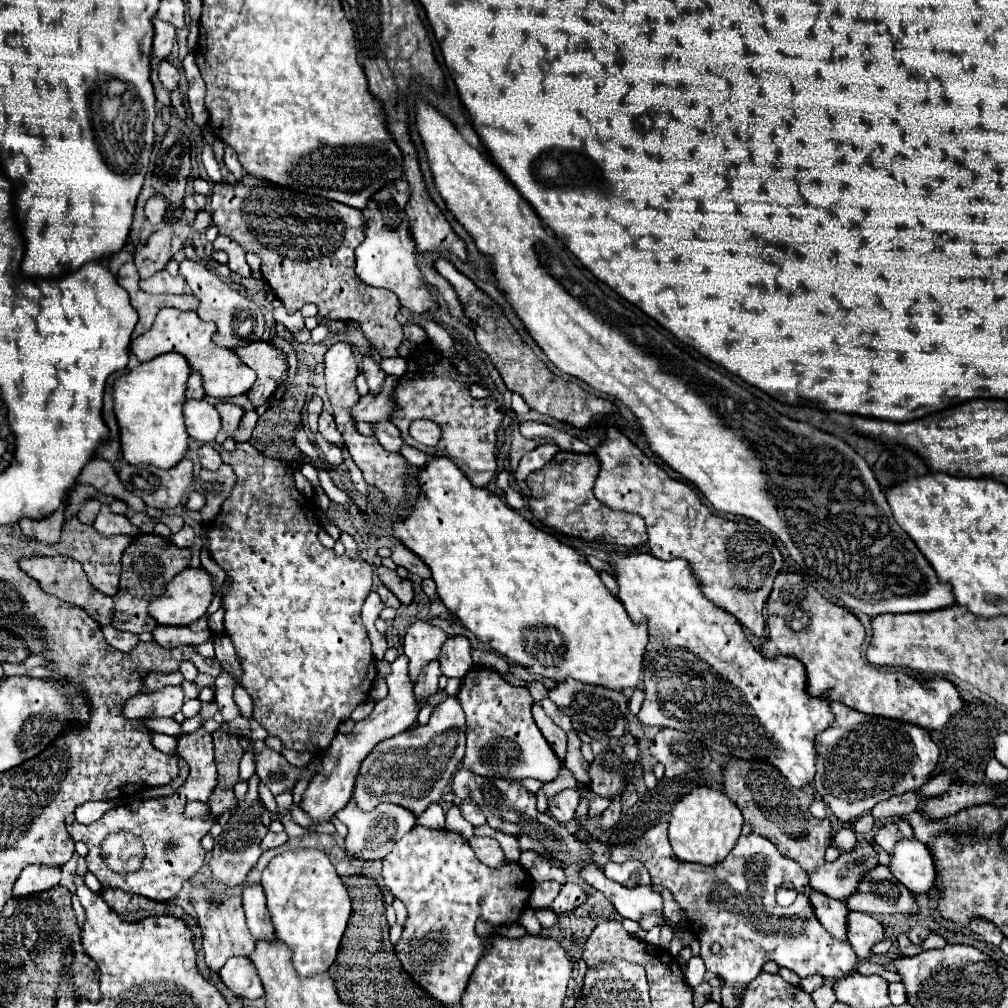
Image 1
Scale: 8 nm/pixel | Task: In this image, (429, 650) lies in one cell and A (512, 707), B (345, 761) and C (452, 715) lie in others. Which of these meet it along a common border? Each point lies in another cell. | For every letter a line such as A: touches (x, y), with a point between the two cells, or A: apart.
A: apart
B: touches (408, 669)
C: apart

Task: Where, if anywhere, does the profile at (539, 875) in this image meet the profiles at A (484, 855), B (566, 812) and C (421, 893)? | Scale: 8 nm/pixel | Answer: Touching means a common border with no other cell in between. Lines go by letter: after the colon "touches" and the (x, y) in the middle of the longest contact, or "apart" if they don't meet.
A: apart
B: apart
C: touches (530, 876)

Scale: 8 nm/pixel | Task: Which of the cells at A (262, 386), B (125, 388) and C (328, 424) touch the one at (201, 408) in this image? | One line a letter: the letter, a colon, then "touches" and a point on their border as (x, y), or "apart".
A: apart
B: touches (184, 420)
C: apart

